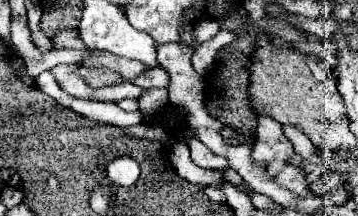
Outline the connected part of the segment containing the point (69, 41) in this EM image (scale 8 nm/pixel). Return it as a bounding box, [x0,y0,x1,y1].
[53,30,87,50]

